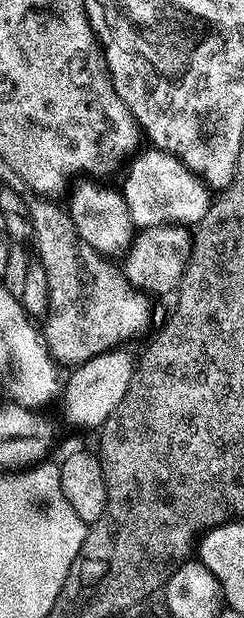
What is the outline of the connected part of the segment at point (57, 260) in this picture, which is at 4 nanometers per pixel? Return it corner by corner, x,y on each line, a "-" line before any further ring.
33,197
27,203
29,227
33,230
32,250
36,262
43,265
43,273
47,273
47,289
49,290
49,310
44,316
43,336
50,357
58,365
72,369
80,367
91,357
104,351
120,348
124,339
137,335
149,323
150,296
144,291
138,291
128,281
124,274
112,267
110,260
96,251
87,241
77,236
77,230
70,221
66,208
61,207
49,197

